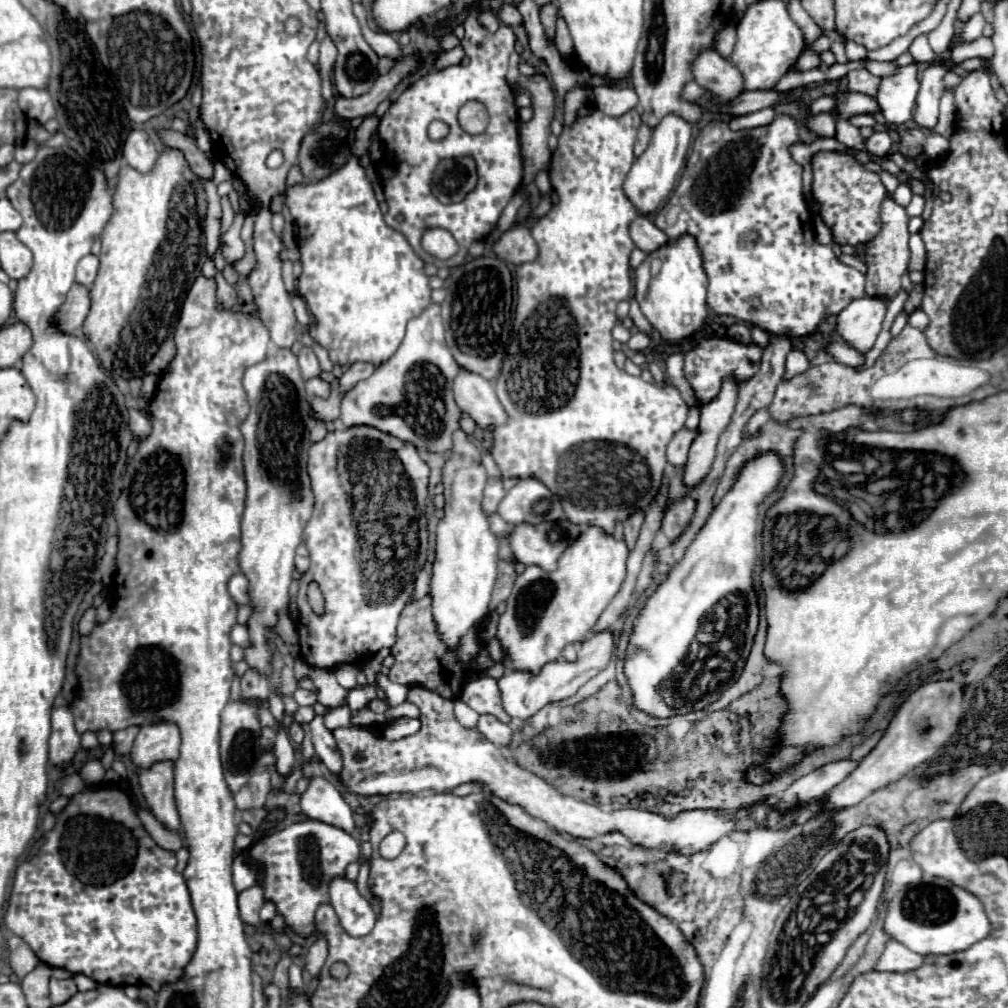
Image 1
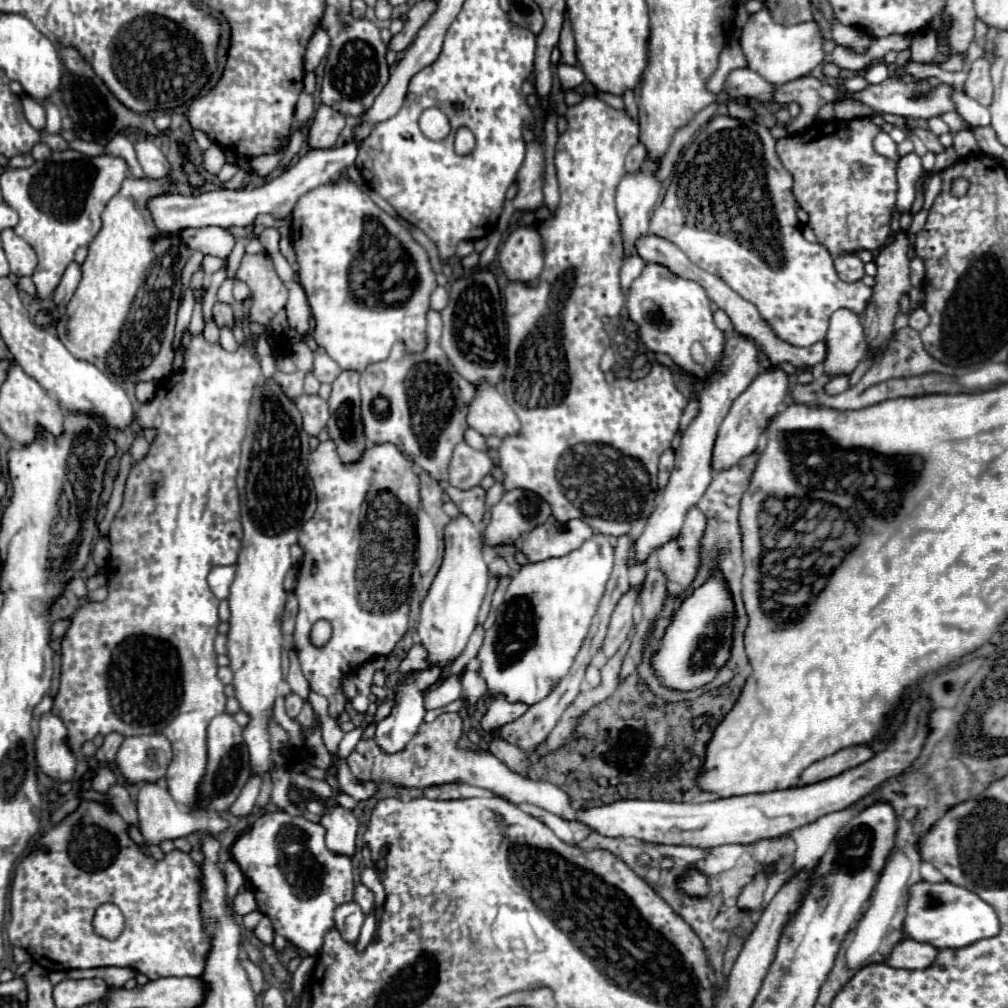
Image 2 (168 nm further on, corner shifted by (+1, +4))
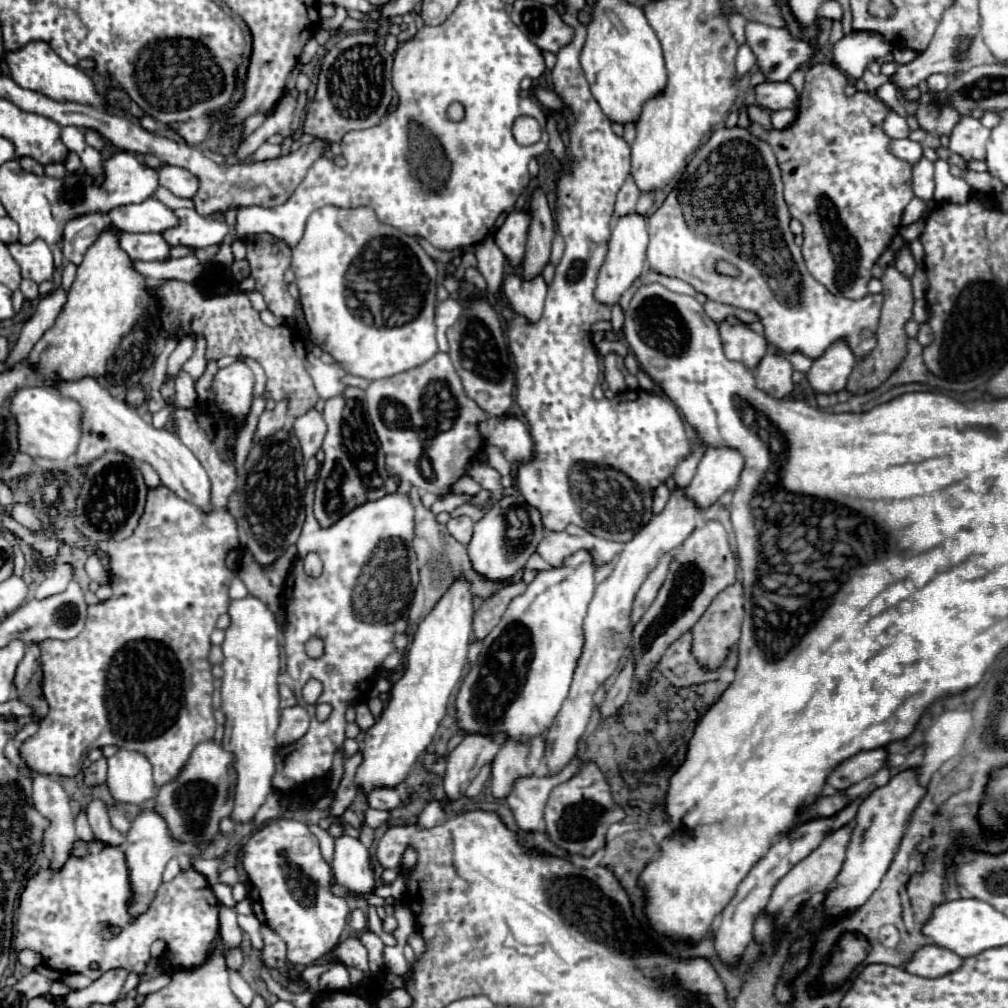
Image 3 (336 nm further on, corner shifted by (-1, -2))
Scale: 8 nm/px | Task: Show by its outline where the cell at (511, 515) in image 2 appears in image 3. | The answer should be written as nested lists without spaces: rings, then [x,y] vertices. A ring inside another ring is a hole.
[[[492,506],[488,510],[488,514],[480,522],[474,524],[474,536],[472,536],[470,544],[468,544],[468,554],[470,554],[474,570],[484,574],[490,580],[508,580],[520,568],[524,568],[528,556],[536,550],[536,544],[542,538],[542,534],[534,534],[534,540],[530,544],[526,544],[524,548],[508,550],[508,536],[506,534],[508,534],[508,520],[506,520],[506,514],[502,512],[500,506]]]

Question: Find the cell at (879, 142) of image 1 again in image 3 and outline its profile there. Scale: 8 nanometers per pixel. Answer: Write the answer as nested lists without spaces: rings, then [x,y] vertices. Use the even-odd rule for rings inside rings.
[[[908,138],[906,140],[892,140],[890,146],[888,146],[888,150],[896,158],[900,158],[904,162],[910,162],[910,164],[914,164],[914,162],[918,162],[922,158],[922,144],[912,142]]]

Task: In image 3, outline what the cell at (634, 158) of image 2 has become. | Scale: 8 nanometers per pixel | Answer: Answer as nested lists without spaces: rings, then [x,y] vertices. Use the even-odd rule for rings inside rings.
[[[628,176],[628,178],[626,178],[626,182],[624,182],[624,186],[622,186],[622,188],[620,188],[620,192],[618,192],[616,208],[614,208],[614,218],[624,216],[626,212],[634,212],[638,198],[640,198],[640,190],[638,190],[638,186],[636,186],[634,178],[632,178],[632,176]]]

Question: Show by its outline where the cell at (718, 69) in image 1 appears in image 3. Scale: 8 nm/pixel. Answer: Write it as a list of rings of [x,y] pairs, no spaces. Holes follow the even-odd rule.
[[[762,82],[754,88],[754,92],[758,106],[772,112],[792,108],[796,100],[796,92],[790,82]]]

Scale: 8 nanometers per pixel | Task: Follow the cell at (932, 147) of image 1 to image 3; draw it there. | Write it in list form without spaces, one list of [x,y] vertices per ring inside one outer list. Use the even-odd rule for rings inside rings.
[[[964,116],[954,126],[948,148],[960,154],[964,160],[984,160],[988,138],[990,138],[990,130],[984,128],[980,120],[972,116]]]

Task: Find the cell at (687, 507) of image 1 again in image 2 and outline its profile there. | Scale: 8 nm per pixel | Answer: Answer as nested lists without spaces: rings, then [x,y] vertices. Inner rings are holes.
[[[694,506],[680,534],[662,546],[658,556],[658,568],[666,578],[666,590],[672,598],[680,598],[694,582],[700,566],[700,540],[704,536],[706,516]]]

